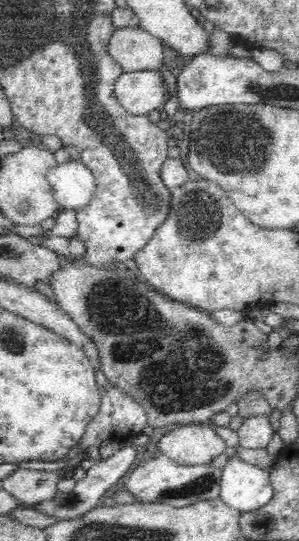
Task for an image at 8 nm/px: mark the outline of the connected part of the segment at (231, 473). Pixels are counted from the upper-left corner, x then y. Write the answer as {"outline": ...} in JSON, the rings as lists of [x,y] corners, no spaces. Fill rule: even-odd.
{"outline":[[[235,456],[222,468],[219,498],[231,508],[249,512],[273,498],[270,474]]]}

